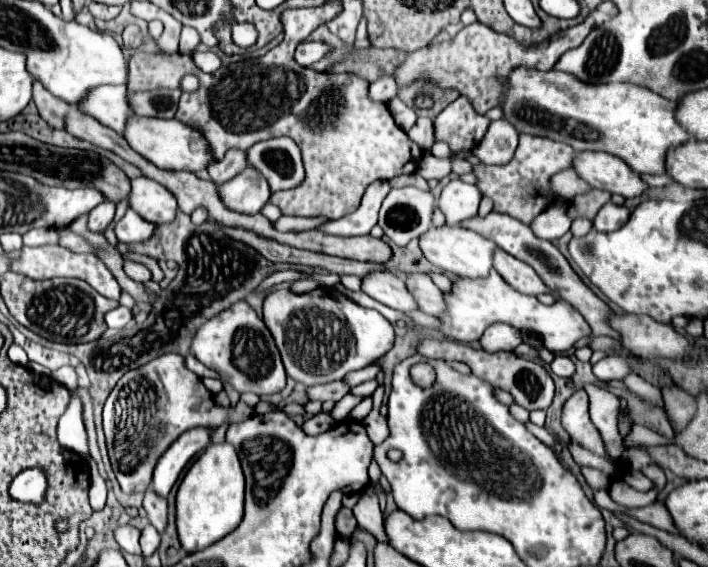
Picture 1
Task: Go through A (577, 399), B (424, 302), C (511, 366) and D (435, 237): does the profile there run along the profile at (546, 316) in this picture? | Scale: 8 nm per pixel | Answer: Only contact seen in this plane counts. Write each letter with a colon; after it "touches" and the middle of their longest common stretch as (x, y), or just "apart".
A: apart
B: touches (444, 304)
C: touches (454, 340)
D: touches (474, 277)

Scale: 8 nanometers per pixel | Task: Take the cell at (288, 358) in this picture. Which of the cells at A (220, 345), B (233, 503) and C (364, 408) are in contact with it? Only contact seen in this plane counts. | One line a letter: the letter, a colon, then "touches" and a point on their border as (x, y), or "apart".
A: touches (276, 346)
B: apart
C: apart

